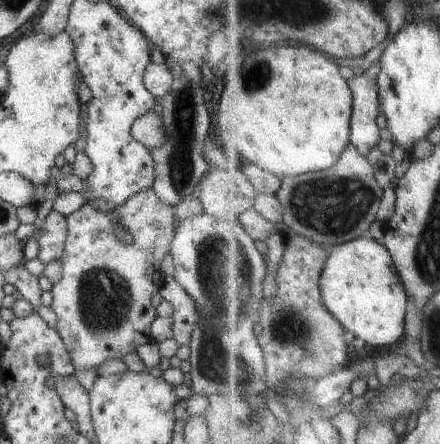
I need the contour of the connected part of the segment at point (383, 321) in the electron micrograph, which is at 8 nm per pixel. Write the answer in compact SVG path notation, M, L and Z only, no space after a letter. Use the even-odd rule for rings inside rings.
M367 235L343 245L334 246L328 257L320 286L324 291L325 305L329 311L333 315L337 315L337 319L347 327L347 331L353 331L355 336L363 339L367 349L395 345L405 337L407 307L409 307L411 297L396 265L396 259L385 244L381 244Z

